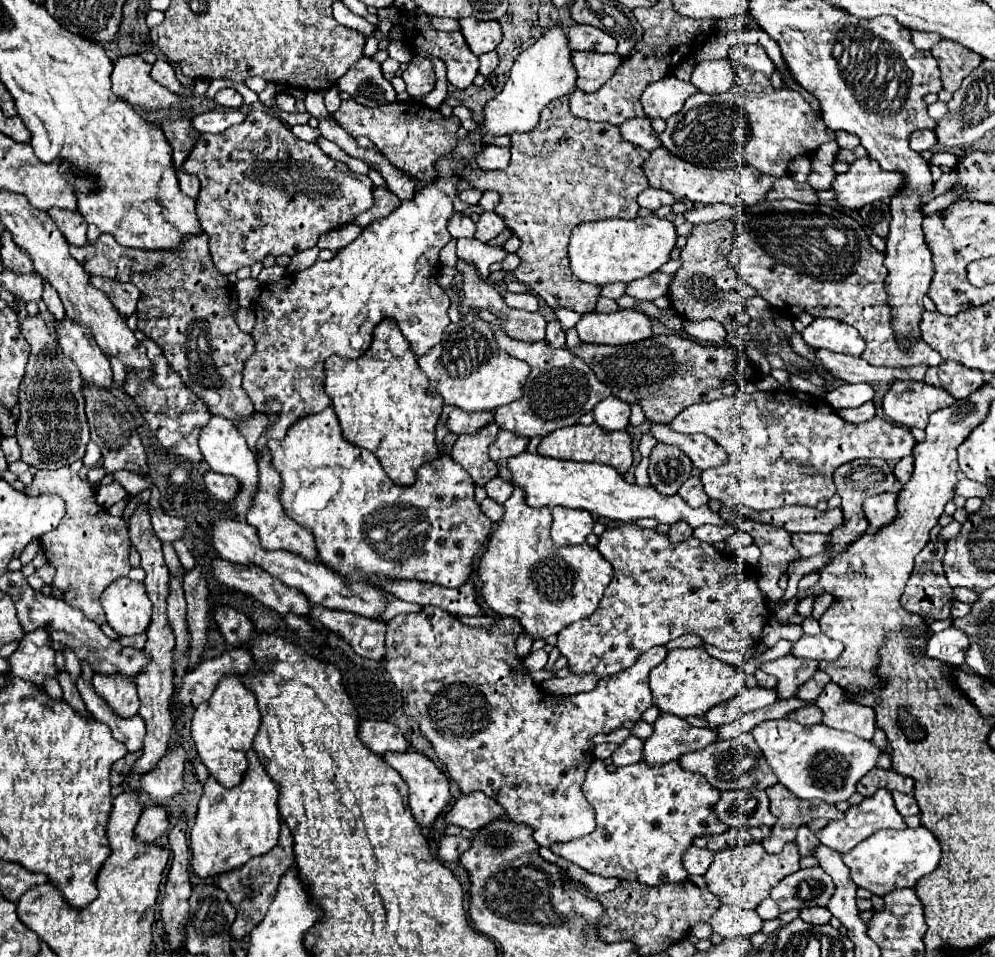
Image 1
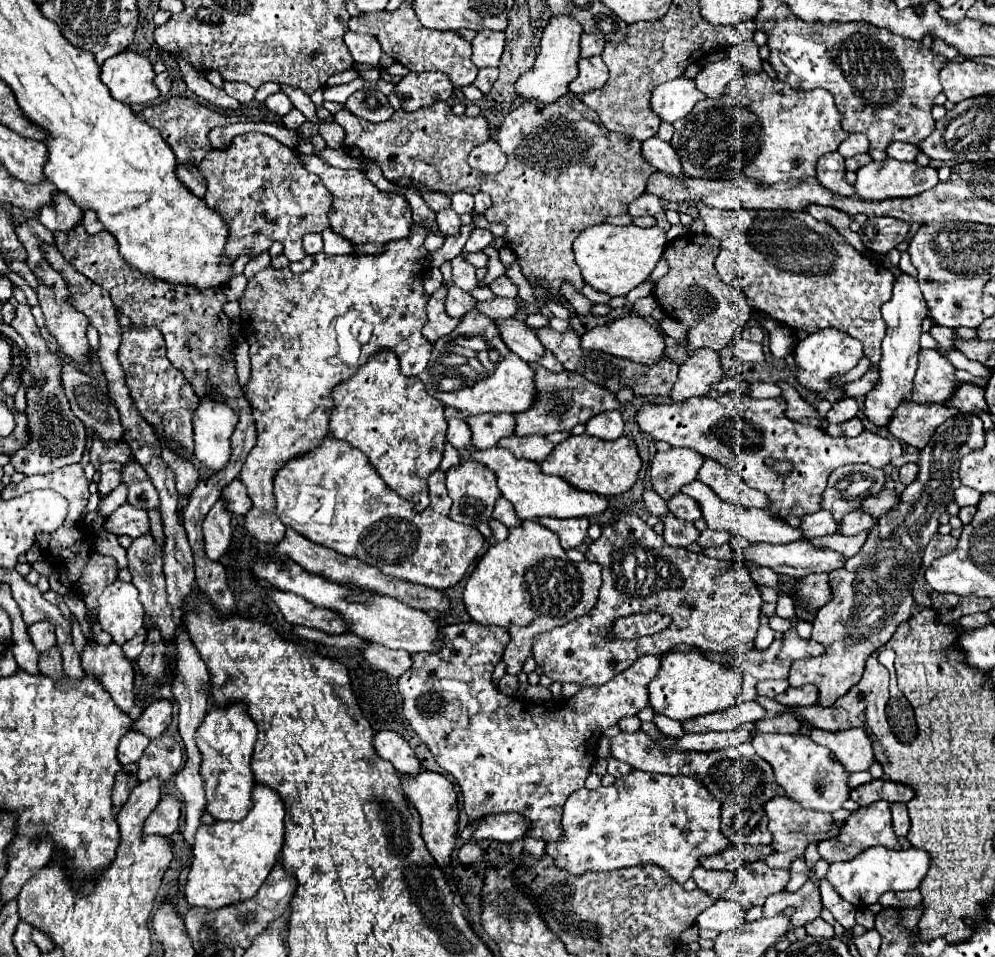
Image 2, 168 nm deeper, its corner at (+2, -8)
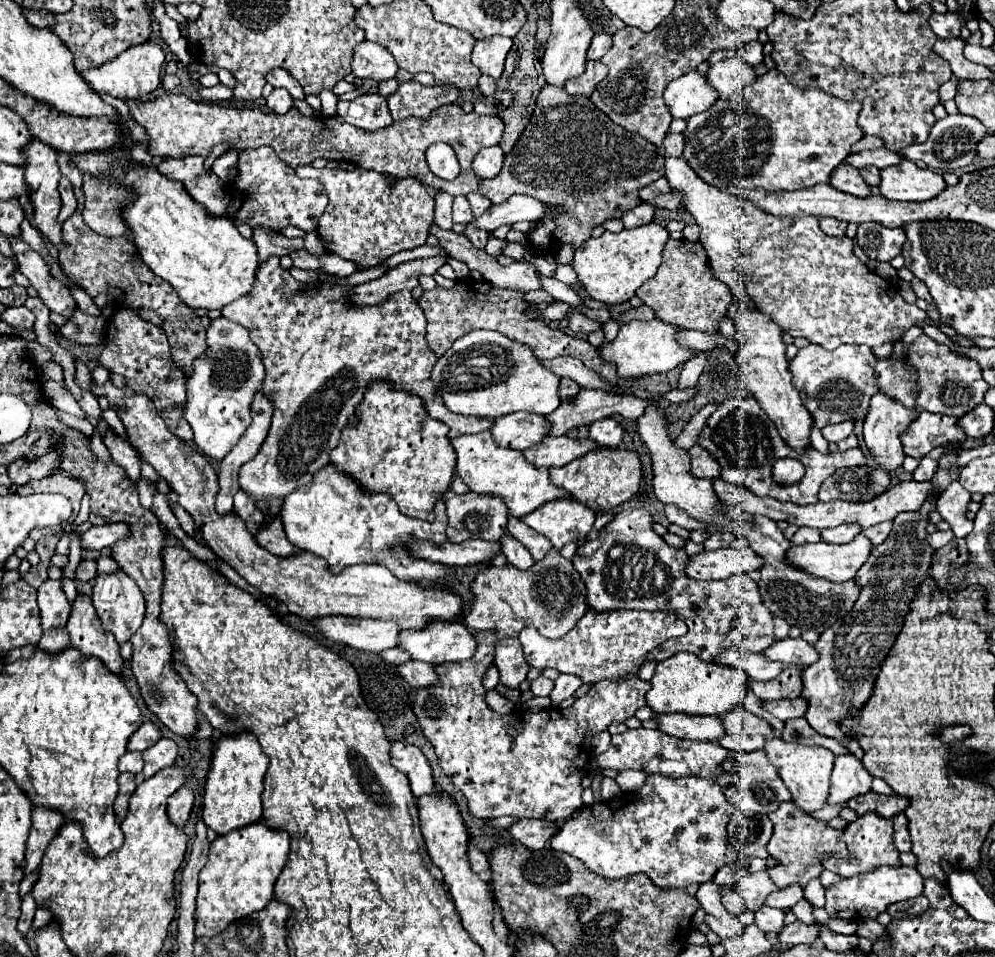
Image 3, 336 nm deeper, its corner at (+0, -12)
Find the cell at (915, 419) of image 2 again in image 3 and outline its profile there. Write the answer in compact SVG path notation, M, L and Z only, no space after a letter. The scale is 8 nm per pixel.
M921 411L919 417L901 433L901 443L905 455L915 459L925 457L933 447L945 445L945 441L963 441L965 431L959 427L957 417L937 415Z

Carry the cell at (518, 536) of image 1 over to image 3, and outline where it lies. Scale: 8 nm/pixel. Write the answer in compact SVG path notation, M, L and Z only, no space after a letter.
M551 549L531 569L521 571L511 563L503 567L487 565L477 573L471 583L471 611L465 617L465 625L471 629L497 629L495 667L499 669L501 683L517 689L529 671L529 663L519 643L519 633L525 627L535 627L547 639L559 639L567 635L587 613L587 589L577 569L569 559L563 559L557 549Z

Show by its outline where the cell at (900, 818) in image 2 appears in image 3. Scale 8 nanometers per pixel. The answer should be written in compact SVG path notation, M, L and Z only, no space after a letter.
M903 813L895 815L893 817L893 823L895 823L895 847L899 851L911 851L911 835L909 835L909 827L907 827L907 817Z

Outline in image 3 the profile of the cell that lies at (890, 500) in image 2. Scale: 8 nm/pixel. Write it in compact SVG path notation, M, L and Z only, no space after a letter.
M713 479L713 489L717 493L717 497L729 505L729 507L743 507L747 513L751 515L765 515L773 521L787 521L787 523L793 523L797 527L815 527L815 529L825 529L825 527L837 527L841 523L859 523L863 529L871 527L871 525L877 525L877 523L883 523L883 521L891 521L897 513L901 511L917 511L921 509L923 501L927 499L927 495L931 493L931 483L917 483L913 479L905 479L905 481L899 481L897 485L889 487L887 491L879 493L877 497L873 497L871 501L865 501L865 503L849 503L849 501L827 501L827 503L815 503L815 505L797 505L797 503L783 503L783 501L777 501L777 499L771 499L771 497L759 497L735 483L729 483L729 481L723 481L723 479Z

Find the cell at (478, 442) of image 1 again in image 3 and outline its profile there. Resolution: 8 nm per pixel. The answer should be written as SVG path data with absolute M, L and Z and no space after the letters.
M465 493L465 495L451 495L447 499L447 537L451 543L461 543L465 539L485 539L485 541L499 541L499 537L507 531L507 517L509 509L505 509L505 501L493 495L479 495L479 493Z

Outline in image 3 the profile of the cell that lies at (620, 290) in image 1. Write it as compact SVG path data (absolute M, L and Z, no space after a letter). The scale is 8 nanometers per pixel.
M559 265L559 267L557 267L557 273L555 273L555 279L567 283L583 301L591 301L587 289L581 287L581 281L579 281L579 277L577 277L577 273L575 273L573 267L569 267L569 265Z

